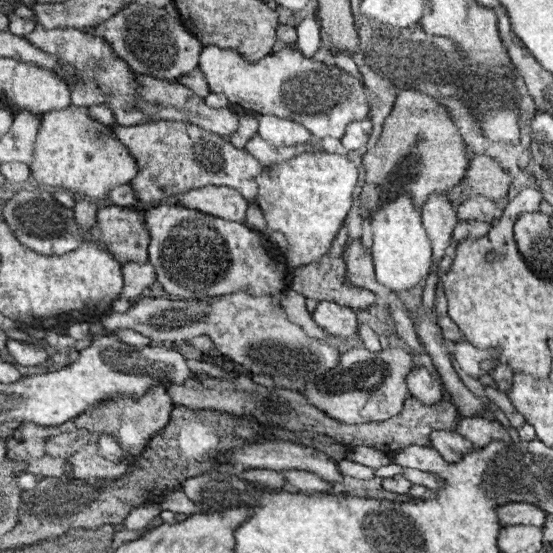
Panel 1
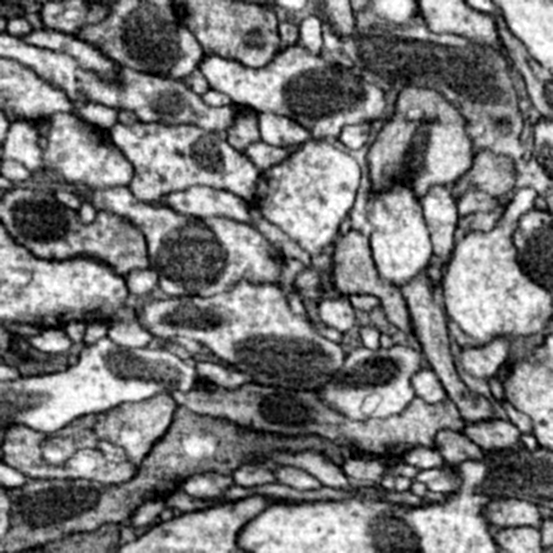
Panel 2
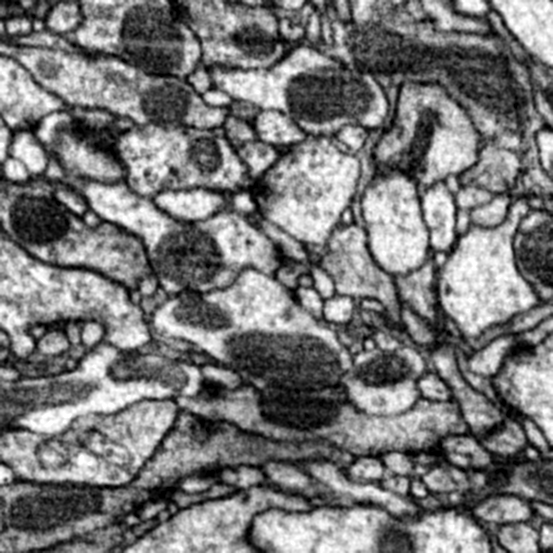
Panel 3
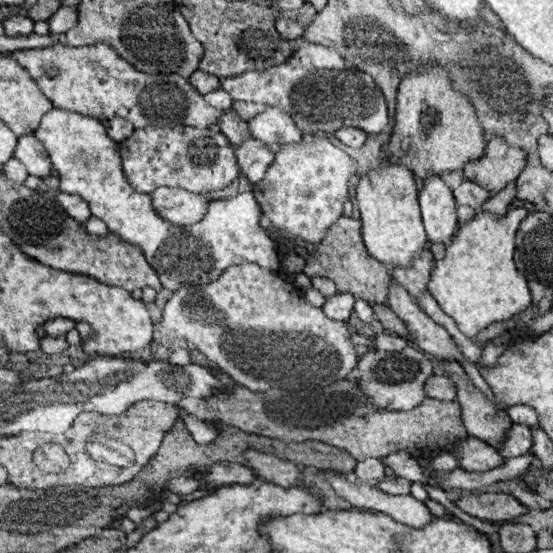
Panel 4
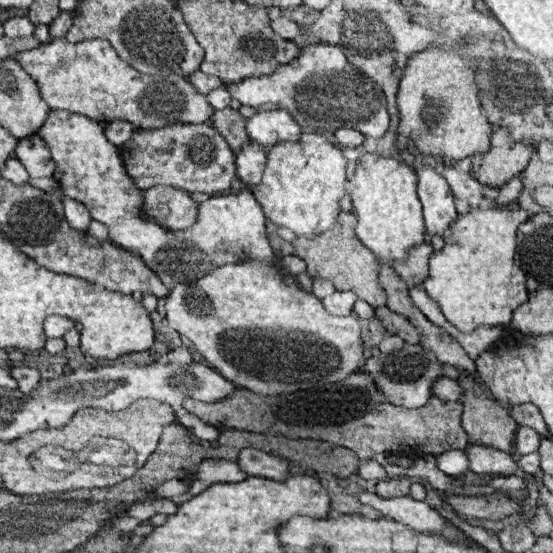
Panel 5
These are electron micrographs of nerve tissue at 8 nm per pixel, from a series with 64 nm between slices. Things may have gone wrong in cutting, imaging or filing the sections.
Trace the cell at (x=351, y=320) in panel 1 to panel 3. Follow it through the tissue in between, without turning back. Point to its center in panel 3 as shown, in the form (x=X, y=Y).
(x=340, y=309)

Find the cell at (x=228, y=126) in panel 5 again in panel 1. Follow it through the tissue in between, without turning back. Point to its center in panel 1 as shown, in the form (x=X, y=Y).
(x=248, y=126)

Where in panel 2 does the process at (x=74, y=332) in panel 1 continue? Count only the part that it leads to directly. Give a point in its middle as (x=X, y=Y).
(x=76, y=330)

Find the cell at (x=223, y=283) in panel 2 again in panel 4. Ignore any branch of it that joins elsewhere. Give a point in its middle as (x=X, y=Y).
(x=90, y=165)

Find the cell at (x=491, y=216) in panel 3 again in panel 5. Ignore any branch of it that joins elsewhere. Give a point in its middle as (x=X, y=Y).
(x=510, y=192)

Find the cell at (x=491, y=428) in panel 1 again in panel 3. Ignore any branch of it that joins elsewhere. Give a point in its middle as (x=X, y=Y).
(x=510, y=439)

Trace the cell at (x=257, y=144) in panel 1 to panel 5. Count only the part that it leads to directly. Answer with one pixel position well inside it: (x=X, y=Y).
(x=251, y=160)

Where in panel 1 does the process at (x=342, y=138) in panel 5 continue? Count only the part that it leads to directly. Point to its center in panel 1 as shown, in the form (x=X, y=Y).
(x=357, y=135)

